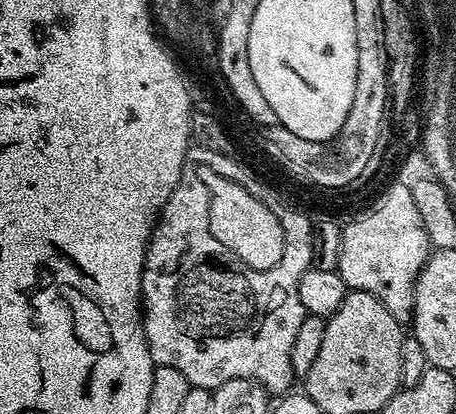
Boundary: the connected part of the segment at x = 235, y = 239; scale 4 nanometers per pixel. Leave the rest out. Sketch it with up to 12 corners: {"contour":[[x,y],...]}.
{"contour":[[207,164],[215,240],[256,271],[282,259],[273,210]]}

